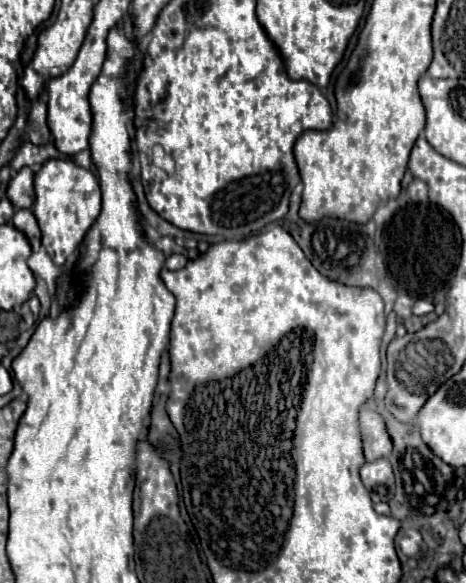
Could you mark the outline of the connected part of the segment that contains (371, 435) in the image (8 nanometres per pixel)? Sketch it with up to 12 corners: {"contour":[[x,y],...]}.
{"contour":[[360,410],[366,462],[392,452],[378,412]]}

